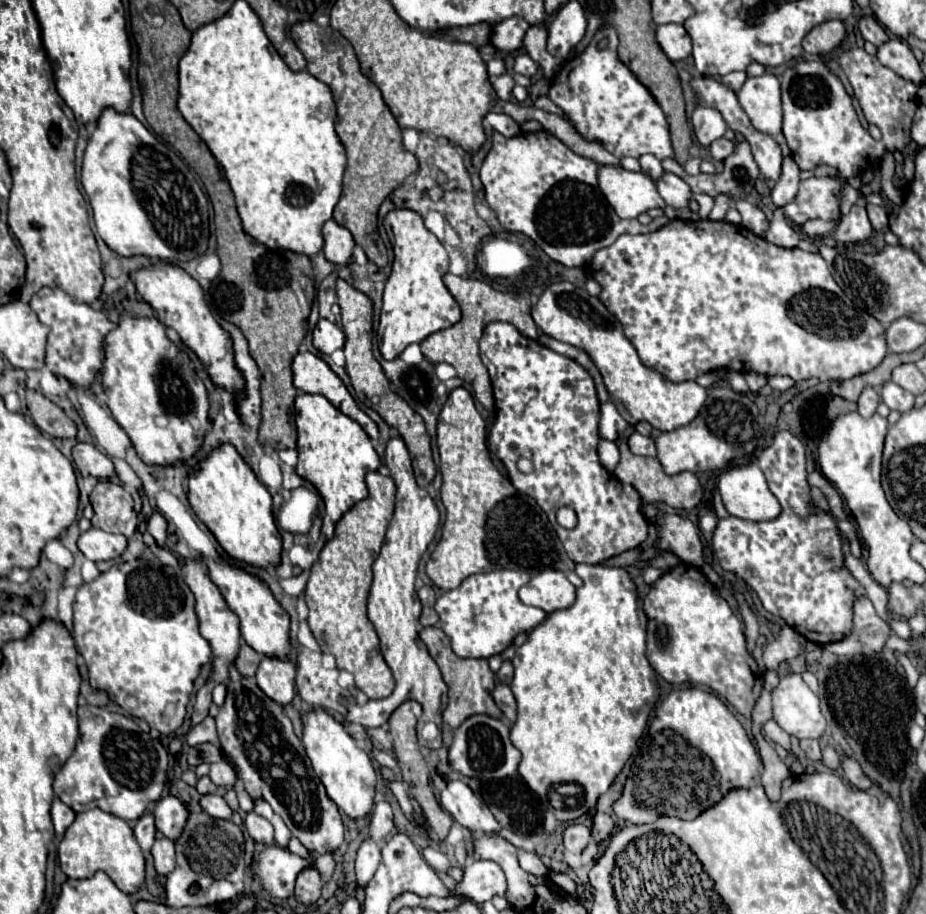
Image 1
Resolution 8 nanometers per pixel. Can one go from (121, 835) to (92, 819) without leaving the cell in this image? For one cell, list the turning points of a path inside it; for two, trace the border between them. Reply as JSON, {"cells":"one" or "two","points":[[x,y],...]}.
{"cells":"one","points":[[115,826]]}

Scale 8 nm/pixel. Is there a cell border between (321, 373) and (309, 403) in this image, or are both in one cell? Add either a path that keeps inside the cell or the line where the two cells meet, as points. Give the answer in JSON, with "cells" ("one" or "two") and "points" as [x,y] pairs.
{"cells":"two","points":[[299,392],[322,394],[325,398],[328,398],[329,402],[333,403],[333,406],[336,406],[343,414],[358,422],[375,443]]}

